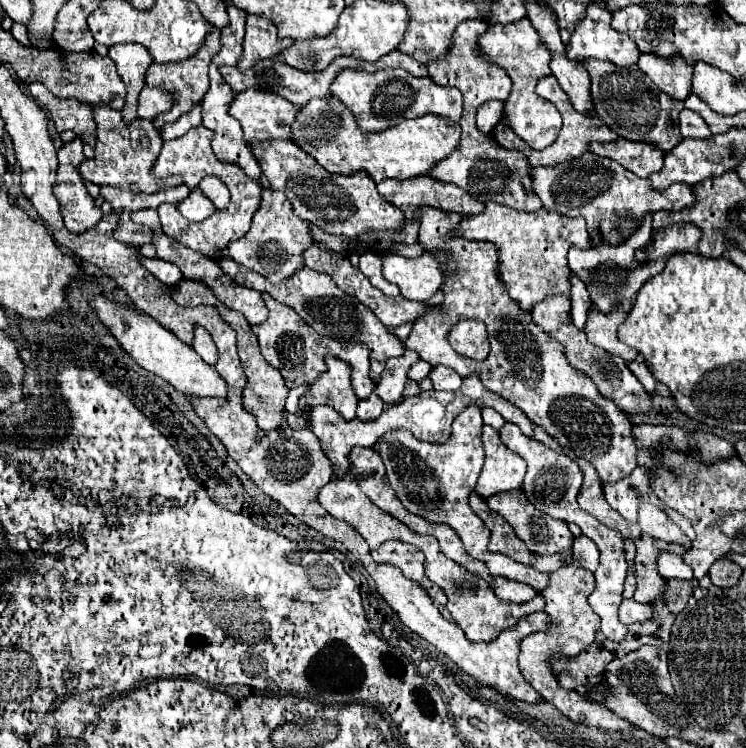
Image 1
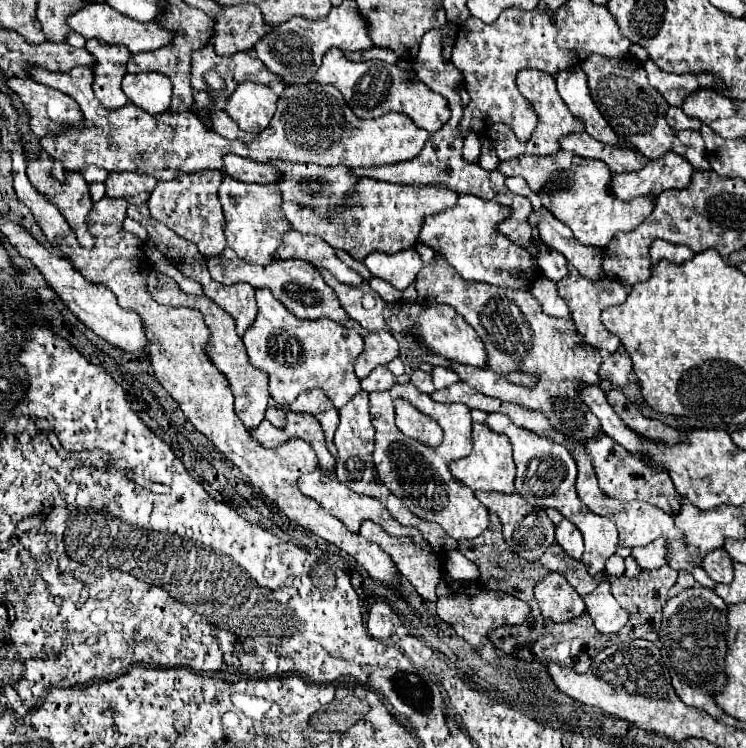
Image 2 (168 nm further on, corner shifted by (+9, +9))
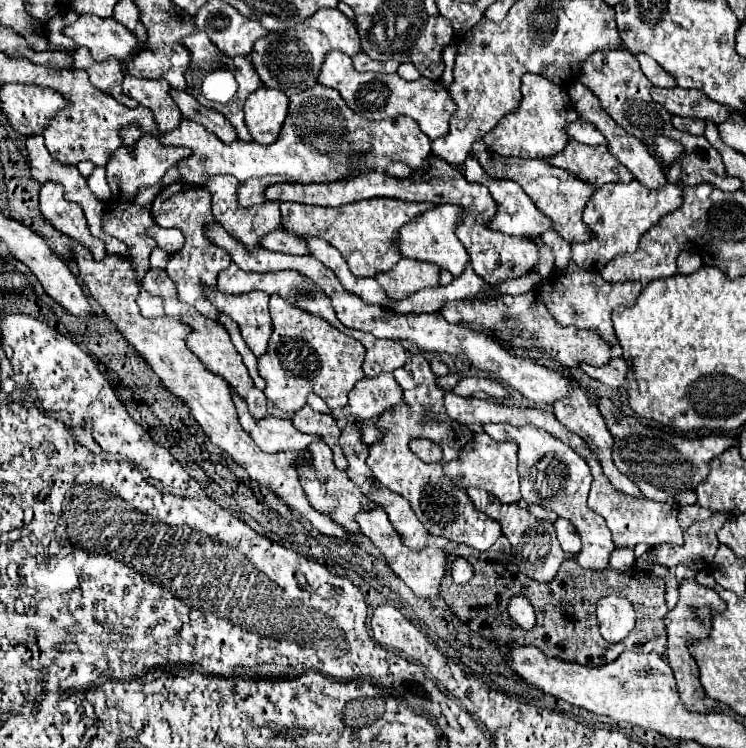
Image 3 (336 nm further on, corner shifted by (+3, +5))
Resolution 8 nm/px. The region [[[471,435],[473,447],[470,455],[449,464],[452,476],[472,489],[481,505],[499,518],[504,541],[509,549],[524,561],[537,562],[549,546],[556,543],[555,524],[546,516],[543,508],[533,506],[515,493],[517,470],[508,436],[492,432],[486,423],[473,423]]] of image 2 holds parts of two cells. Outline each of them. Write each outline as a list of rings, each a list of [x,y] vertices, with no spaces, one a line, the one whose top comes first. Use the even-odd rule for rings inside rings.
[[[486,423],[472,425],[472,451],[469,456],[454,460],[449,464],[452,476],[460,480],[472,491],[493,491],[493,493],[515,493],[516,466],[513,460],[513,448],[508,436],[492,432]]]
[[[477,491],[476,498],[491,514],[499,518],[502,526],[504,541],[513,553],[518,554],[524,561],[537,562],[545,554],[549,546],[556,543],[555,524],[546,516],[545,510],[526,502],[520,494],[493,493],[493,491]]]

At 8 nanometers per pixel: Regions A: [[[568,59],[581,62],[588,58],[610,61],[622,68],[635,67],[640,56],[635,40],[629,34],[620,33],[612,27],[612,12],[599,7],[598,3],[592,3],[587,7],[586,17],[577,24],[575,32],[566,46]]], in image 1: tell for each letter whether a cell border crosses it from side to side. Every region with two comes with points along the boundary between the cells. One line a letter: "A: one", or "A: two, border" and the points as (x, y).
A: one

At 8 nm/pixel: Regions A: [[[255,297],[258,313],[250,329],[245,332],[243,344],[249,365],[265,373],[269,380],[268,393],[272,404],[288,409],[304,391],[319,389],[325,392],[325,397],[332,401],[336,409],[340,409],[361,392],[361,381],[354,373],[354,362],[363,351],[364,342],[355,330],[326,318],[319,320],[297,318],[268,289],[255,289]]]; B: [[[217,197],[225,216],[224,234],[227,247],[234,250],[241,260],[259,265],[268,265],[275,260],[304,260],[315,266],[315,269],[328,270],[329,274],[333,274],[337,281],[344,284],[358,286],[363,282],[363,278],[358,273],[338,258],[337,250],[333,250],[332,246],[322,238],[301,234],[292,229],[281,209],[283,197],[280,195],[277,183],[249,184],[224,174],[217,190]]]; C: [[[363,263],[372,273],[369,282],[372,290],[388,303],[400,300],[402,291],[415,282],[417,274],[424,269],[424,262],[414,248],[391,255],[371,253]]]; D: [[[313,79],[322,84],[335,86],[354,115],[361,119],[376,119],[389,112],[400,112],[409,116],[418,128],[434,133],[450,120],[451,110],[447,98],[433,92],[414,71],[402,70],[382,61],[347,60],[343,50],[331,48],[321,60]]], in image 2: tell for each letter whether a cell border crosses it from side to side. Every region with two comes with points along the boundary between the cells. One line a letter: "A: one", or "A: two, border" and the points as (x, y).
A: one
B: two, border (291, 229), (286, 230), (281, 235), (279, 244), (274, 252), (276, 259)
C: two, border (372, 277), (384, 280), (401, 291)
D: one

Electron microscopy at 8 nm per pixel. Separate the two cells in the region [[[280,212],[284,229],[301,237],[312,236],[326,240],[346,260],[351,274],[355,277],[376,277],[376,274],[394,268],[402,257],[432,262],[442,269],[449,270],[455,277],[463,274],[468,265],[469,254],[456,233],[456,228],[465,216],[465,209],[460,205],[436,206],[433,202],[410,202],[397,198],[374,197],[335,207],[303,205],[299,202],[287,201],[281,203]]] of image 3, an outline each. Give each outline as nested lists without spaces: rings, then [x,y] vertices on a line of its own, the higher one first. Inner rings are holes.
[[[374,197],[349,202],[342,206],[303,205],[299,202],[282,202],[280,212],[284,229],[298,236],[312,236],[330,243],[346,260],[355,277],[376,277],[390,270],[402,258],[395,239],[407,222],[434,209],[433,202],[410,202],[397,198]]]
[[[442,204],[434,209],[414,217],[407,222],[395,239],[396,248],[406,258],[415,258],[415,261],[432,262],[440,268],[449,270],[455,277],[463,274],[468,265],[469,254],[458,239],[456,228],[465,216],[465,209],[460,205]]]

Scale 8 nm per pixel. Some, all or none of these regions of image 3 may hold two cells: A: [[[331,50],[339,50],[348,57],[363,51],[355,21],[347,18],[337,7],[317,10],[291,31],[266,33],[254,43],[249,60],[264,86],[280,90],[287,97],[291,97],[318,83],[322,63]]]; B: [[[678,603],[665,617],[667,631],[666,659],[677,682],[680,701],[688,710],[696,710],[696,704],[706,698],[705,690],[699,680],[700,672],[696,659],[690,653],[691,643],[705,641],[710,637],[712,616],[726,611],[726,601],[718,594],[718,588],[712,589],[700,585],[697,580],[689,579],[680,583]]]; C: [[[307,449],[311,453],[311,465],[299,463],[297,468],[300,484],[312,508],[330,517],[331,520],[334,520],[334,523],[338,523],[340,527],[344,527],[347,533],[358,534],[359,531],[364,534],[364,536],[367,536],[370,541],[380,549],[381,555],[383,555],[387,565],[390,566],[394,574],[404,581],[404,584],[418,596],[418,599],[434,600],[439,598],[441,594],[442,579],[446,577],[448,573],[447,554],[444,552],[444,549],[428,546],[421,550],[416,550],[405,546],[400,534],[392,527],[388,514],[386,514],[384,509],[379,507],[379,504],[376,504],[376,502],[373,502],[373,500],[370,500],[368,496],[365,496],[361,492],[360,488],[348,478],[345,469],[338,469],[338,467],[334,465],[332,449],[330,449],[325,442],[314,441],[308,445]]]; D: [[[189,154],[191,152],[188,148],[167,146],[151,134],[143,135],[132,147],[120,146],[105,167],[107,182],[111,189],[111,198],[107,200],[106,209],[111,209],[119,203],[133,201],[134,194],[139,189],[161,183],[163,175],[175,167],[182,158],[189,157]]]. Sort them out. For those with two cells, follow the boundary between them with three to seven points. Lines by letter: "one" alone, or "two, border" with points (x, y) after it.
A: one
B: one
C: two, border (378, 507), (374, 506), (371, 509), (361, 511), (355, 517), (359, 530)
D: one

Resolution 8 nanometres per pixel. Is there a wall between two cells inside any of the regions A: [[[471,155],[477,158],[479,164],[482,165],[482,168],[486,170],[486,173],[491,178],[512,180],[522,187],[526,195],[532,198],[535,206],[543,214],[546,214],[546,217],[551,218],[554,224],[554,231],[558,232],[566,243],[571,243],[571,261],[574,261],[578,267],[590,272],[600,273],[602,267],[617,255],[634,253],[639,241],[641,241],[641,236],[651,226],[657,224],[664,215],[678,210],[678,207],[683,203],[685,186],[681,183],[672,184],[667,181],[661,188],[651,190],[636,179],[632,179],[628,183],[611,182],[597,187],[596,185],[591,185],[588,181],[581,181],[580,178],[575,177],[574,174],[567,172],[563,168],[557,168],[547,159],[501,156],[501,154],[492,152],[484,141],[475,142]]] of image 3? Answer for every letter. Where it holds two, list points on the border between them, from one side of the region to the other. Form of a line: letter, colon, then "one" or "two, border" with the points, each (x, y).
A: two, border (597, 187), (582, 210), (583, 221), (591, 229), (592, 236), (588, 241), (571, 243)

